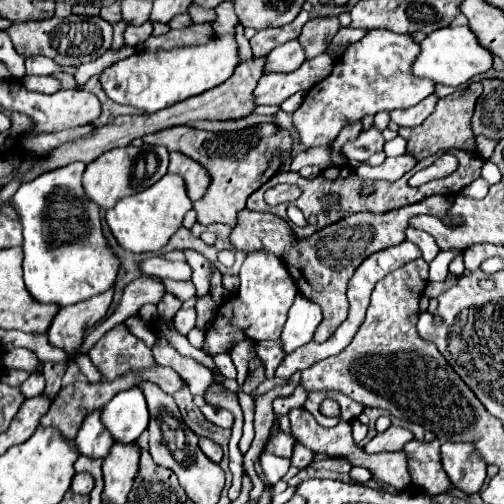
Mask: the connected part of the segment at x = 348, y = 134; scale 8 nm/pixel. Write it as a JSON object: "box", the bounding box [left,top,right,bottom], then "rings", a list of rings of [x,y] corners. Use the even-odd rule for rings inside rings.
{"box":[332,121,362,161],"rings":[[[356,121],[349,123],[349,126],[345,126],[339,133],[338,137],[332,144],[332,150],[334,150],[344,161],[347,158],[342,154],[342,146],[350,139],[355,138],[361,131],[362,122]]]}

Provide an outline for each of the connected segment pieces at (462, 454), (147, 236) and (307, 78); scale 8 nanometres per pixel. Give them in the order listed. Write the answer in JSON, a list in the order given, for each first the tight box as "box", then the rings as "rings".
[{"box":[442,442,486,494],"rings":[[[444,442],[442,466],[458,490],[474,494],[486,478],[486,462],[468,442]]]},{"box":[106,174,192,252],"rings":[[[166,174],[152,188],[138,192],[136,196],[128,196],[116,204],[116,208],[106,212],[106,222],[112,228],[118,244],[130,252],[158,252],[162,250],[170,236],[182,226],[184,214],[192,210],[192,200],[186,192],[184,178],[178,174]]]},{"box":[256,54,334,104],"rings":[[[320,54],[306,60],[294,72],[270,72],[264,74],[256,86],[256,104],[282,104],[286,98],[300,90],[310,90],[332,72],[334,60],[328,54]]]}]

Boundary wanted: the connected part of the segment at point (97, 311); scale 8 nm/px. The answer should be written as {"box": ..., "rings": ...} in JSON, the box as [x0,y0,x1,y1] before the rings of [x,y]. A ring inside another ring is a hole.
{"box":[48,286,114,352],"rings":[[[114,286],[110,288],[110,292],[92,296],[82,304],[70,304],[68,308],[60,308],[48,330],[50,344],[66,352],[78,352],[84,338],[84,330],[88,326],[96,326],[106,316],[112,304],[112,296]]]}

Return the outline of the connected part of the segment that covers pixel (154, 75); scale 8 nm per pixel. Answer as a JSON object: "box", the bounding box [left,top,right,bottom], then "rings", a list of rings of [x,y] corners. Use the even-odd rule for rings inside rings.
{"box":[100,34,240,112],"rings":[[[224,34],[200,46],[182,46],[172,50],[134,54],[106,68],[100,74],[100,84],[106,96],[118,104],[134,106],[142,112],[158,112],[166,106],[172,106],[190,96],[220,86],[232,76],[238,64],[240,64],[238,42],[232,34]]]}

